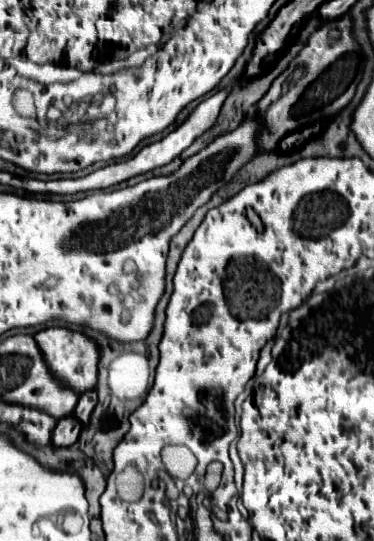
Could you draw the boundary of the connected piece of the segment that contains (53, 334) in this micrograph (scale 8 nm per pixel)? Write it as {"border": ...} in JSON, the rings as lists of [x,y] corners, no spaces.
{"border":[[[48,327],[42,329],[34,335],[34,339],[38,341],[38,347],[44,355],[44,361],[48,363],[50,371],[66,385],[76,389],[78,393],[90,391],[96,387],[96,375],[98,375],[98,361],[100,361],[100,349],[98,345],[84,333],[80,331],[72,331],[66,327]]]}

